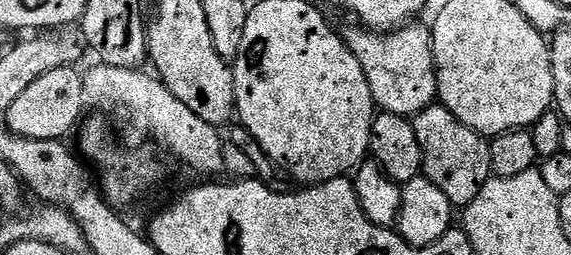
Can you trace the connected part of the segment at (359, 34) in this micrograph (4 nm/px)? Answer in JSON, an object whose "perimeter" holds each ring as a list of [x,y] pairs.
{"perimeter":[[[351,23],[351,26],[341,33],[349,51],[353,51],[357,63],[361,63],[361,71],[365,71],[365,79],[369,79],[369,91],[373,91],[376,106],[382,112],[401,115],[408,119],[414,118],[422,109],[428,109],[430,105],[436,104],[439,95],[439,80],[435,70],[435,52],[430,28],[426,24],[424,26],[415,24],[419,23],[400,25],[389,33],[381,33],[358,23]]]}

